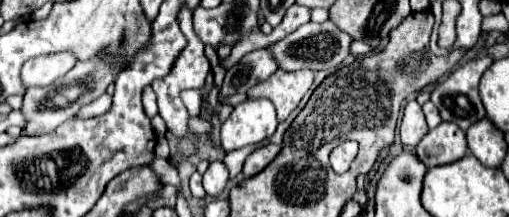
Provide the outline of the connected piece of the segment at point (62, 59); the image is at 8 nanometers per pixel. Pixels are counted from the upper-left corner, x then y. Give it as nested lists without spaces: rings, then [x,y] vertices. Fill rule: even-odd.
[[[72,53],[60,55],[40,55],[36,59],[28,59],[22,67],[22,83],[26,87],[48,87],[64,77],[76,65],[76,57]]]

